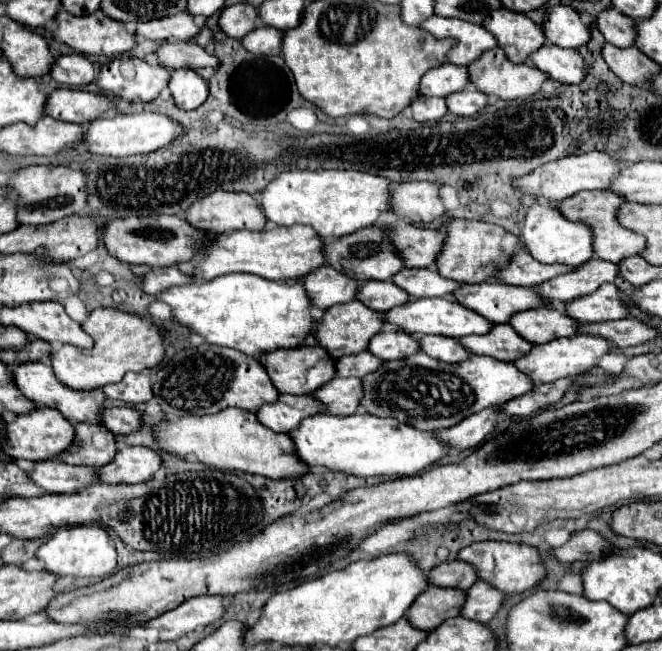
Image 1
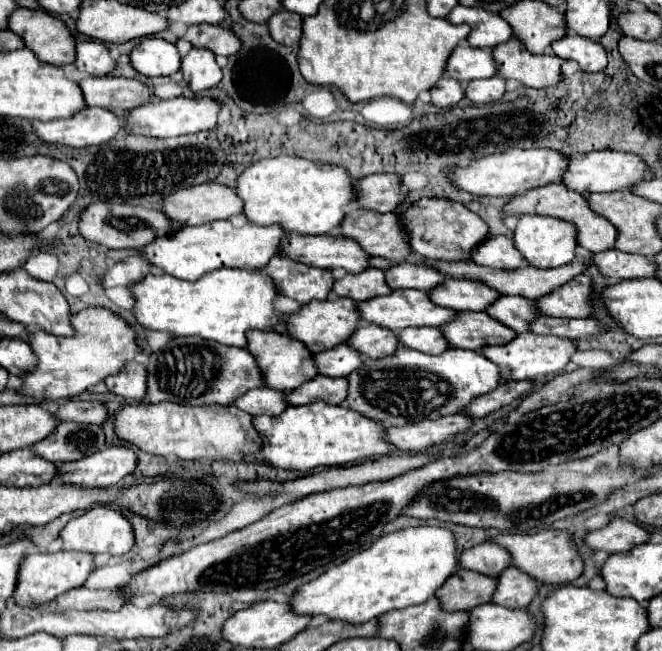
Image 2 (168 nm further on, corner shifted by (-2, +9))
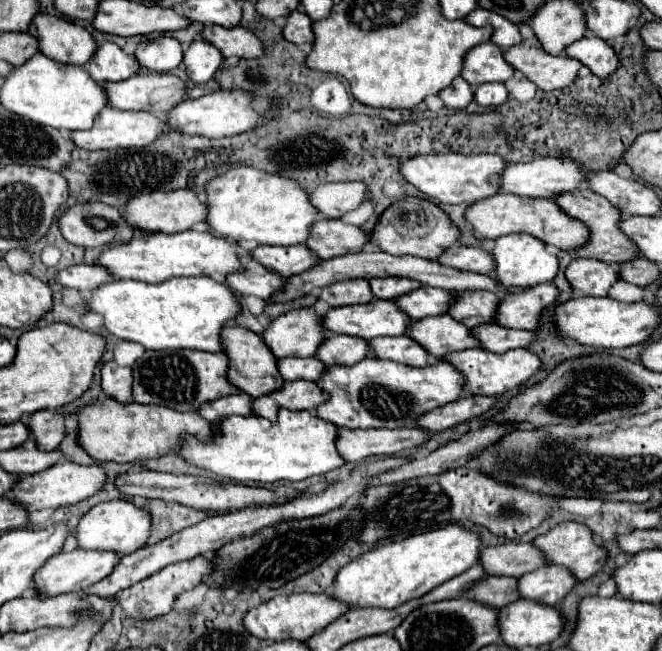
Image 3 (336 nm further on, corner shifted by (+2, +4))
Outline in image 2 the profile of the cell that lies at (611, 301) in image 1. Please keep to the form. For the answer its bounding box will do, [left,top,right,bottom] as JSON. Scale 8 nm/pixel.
[536,274,592,318]

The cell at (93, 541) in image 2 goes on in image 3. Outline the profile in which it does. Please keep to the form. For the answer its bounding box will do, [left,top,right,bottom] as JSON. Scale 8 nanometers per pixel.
[74,501,150,555]

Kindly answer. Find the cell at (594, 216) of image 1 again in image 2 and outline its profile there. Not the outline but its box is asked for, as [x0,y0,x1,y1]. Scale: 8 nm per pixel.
[504,182,616,254]

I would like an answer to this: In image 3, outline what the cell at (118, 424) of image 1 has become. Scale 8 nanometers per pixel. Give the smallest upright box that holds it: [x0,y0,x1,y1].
[28,409,66,451]

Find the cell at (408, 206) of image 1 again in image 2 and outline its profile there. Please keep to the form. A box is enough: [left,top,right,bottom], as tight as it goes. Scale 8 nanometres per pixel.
[354,174,404,212]

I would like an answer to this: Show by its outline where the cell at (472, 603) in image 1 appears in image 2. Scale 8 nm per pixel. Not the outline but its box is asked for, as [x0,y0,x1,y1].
[494,568,542,608]

